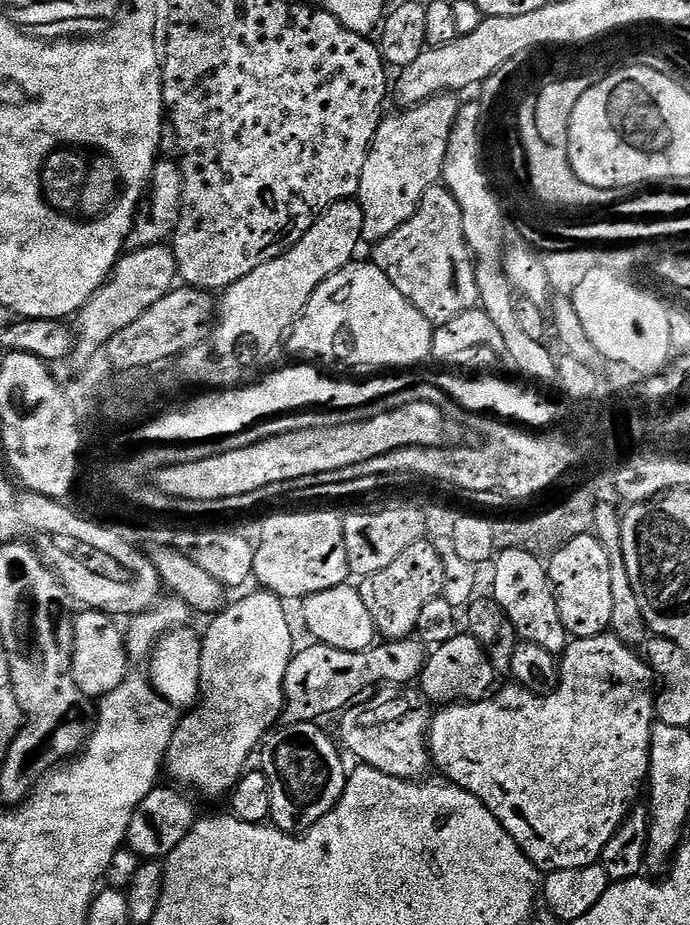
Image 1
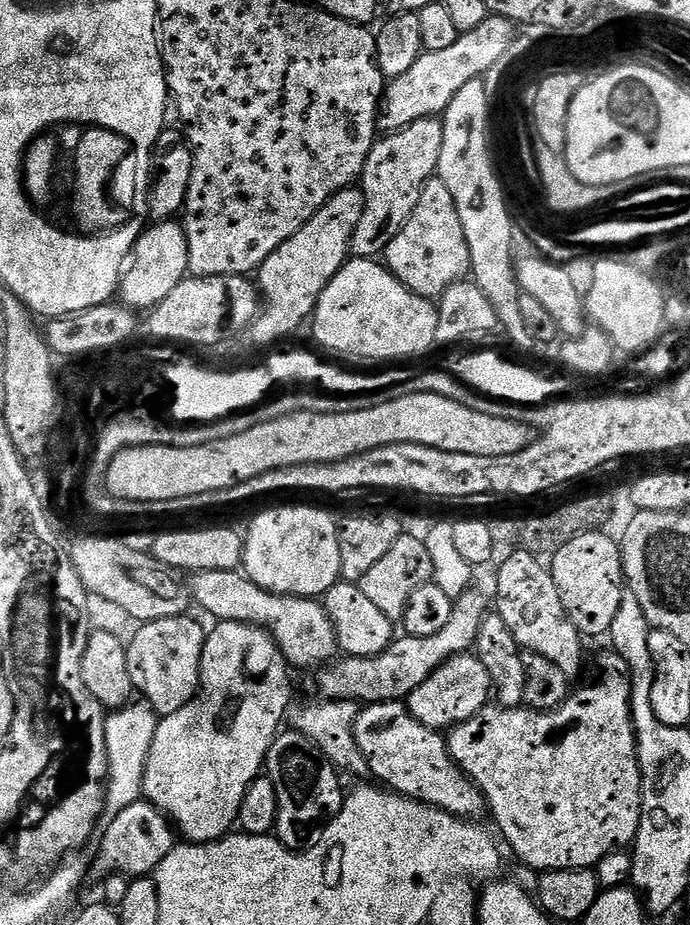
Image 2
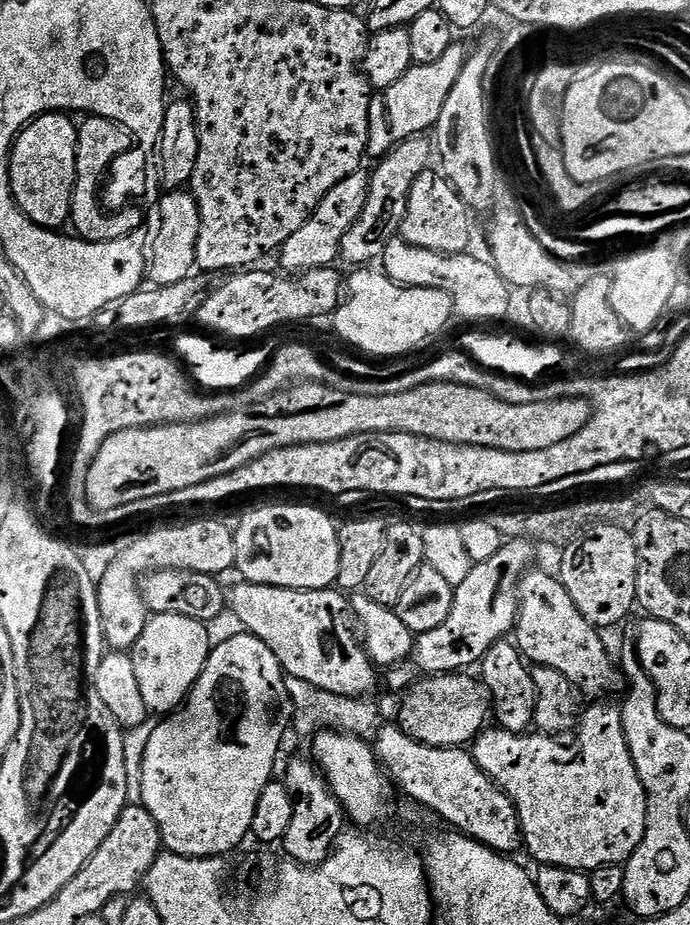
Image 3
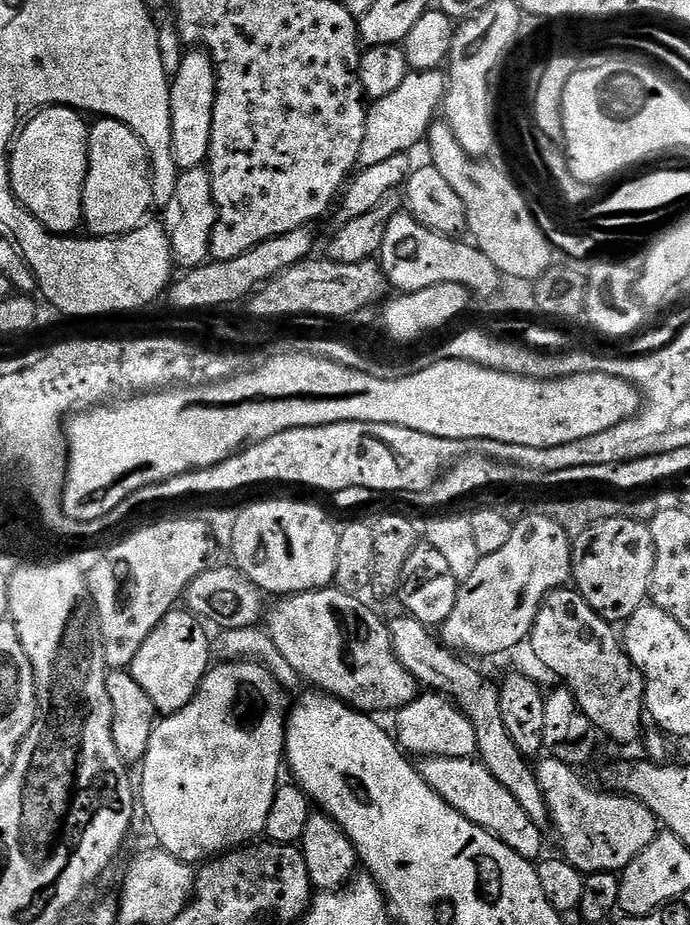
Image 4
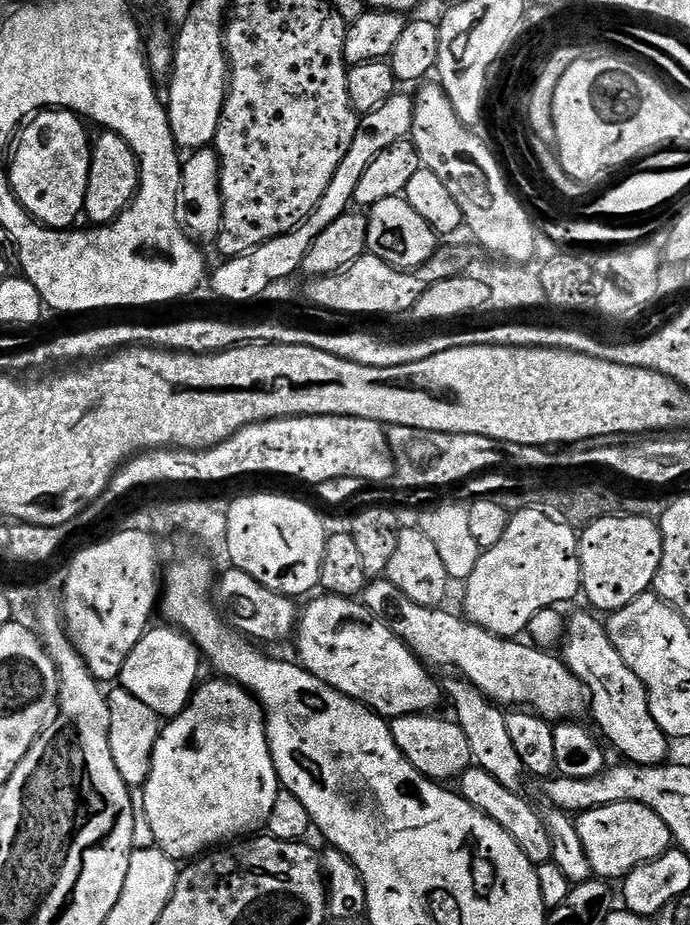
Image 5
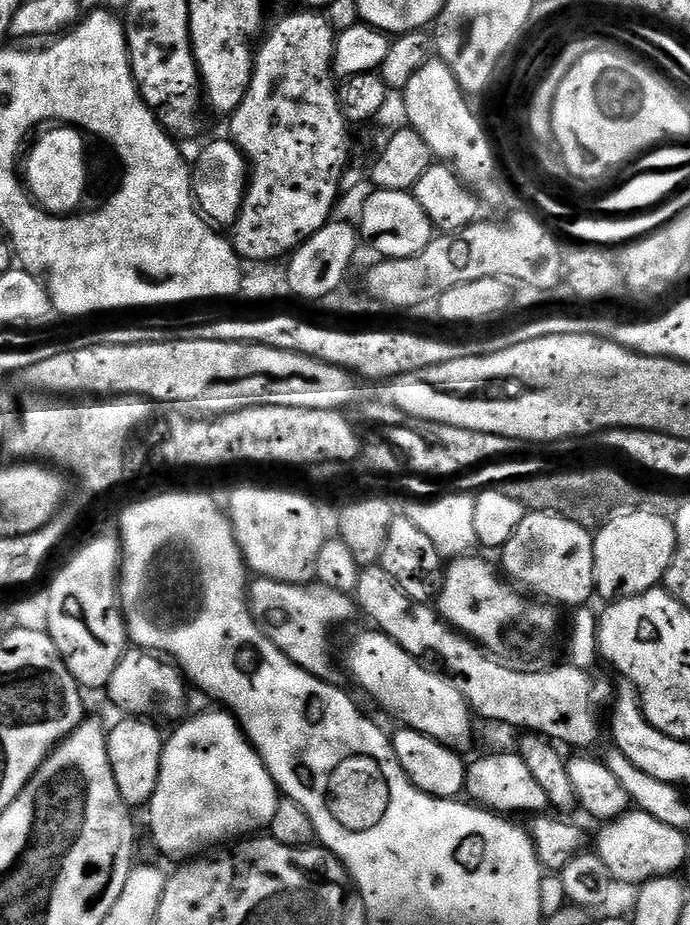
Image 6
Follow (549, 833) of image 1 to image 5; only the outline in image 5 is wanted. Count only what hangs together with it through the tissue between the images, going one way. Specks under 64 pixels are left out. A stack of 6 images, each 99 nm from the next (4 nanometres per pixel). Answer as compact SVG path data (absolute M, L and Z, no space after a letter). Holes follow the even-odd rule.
M611 804L601 808L591 808L588 812L579 813L575 821L578 838L582 838L582 846L586 848L586 858L590 858L593 877L609 882L623 881L639 864L650 862L673 847L674 841L666 822L641 804Z

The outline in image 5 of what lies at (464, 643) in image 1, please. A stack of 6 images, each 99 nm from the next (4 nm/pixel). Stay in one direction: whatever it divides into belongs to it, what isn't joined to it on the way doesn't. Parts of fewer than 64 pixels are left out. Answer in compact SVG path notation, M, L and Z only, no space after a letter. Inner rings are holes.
M417 714L415 716L398 716L391 721L392 737L402 750L402 754L428 780L437 782L455 781L461 774L473 767L470 754L470 738L457 724L455 719L443 720L437 714Z

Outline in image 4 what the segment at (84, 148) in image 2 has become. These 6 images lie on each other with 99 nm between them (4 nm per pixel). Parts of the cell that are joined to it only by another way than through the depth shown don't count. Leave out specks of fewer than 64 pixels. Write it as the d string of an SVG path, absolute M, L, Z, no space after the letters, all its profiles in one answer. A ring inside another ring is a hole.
M108 117L94 123L88 131L89 164L83 188L82 226L95 239L115 239L143 227L148 212L154 208L151 157L145 144L125 123Z

